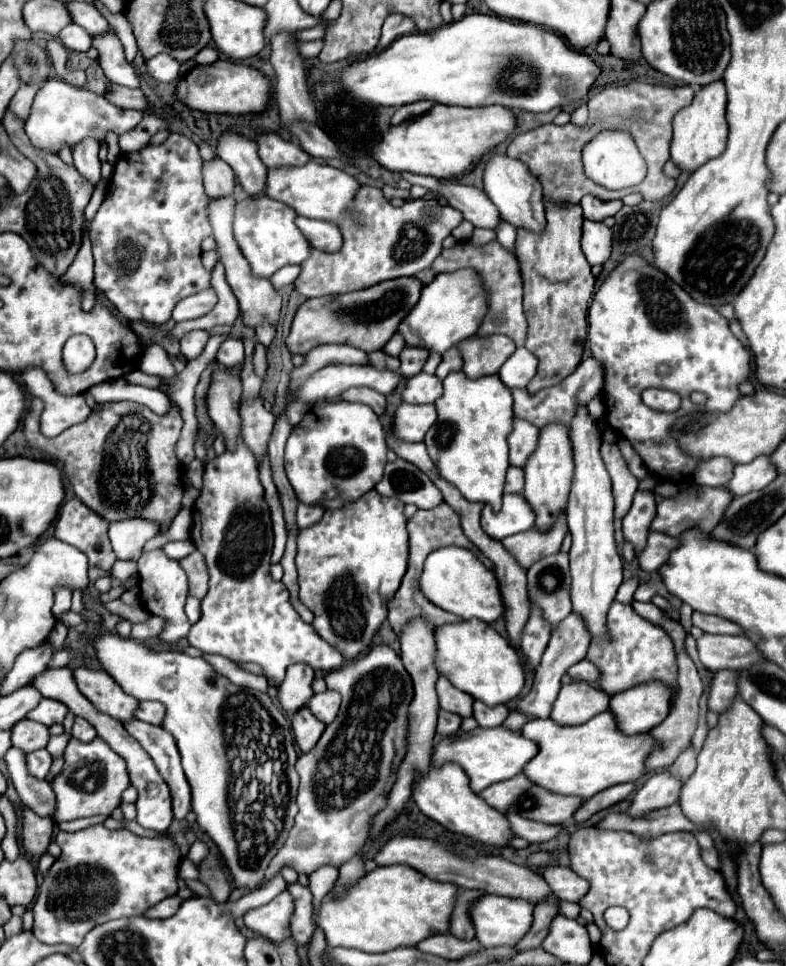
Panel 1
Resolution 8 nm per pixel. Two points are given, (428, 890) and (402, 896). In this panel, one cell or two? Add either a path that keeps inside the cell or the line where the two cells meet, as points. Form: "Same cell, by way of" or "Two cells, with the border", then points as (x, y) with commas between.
Same cell, by way of (416, 897)

